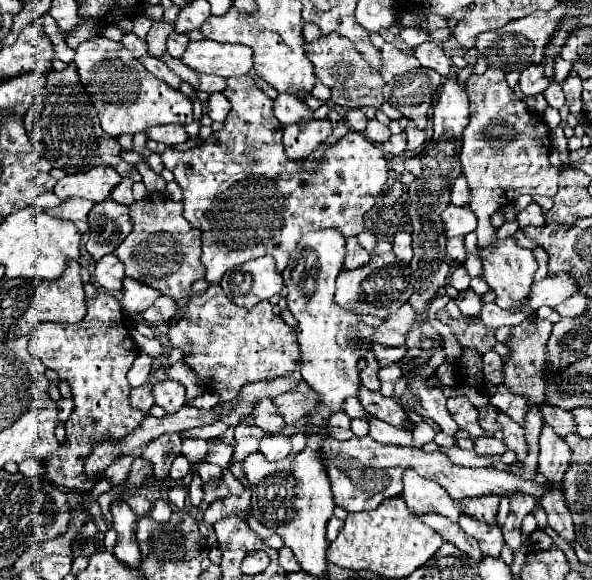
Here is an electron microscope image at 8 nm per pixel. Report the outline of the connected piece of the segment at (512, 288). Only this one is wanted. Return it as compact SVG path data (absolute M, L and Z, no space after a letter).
M494 237L494 241L488 247L478 245L476 253L482 259L482 279L496 293L496 303L504 309L524 305L528 301L530 285L532 285L534 273L538 269L538 263L532 255L532 249L524 249L524 247L516 245L516 237L506 237L506 239Z

